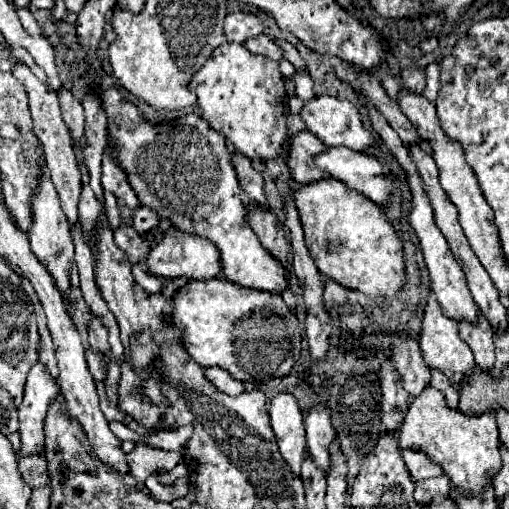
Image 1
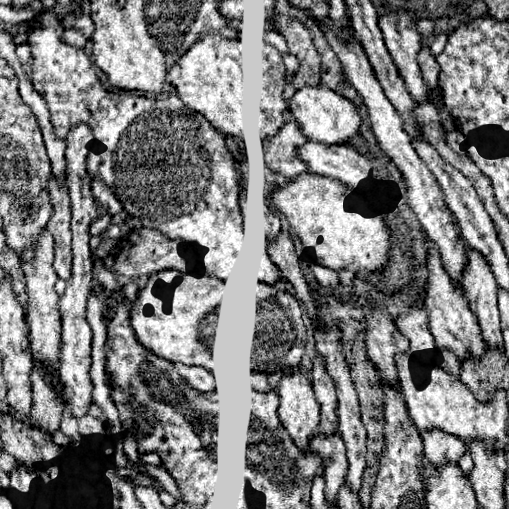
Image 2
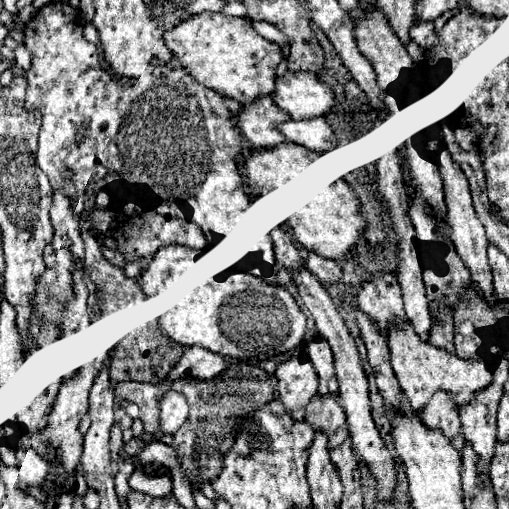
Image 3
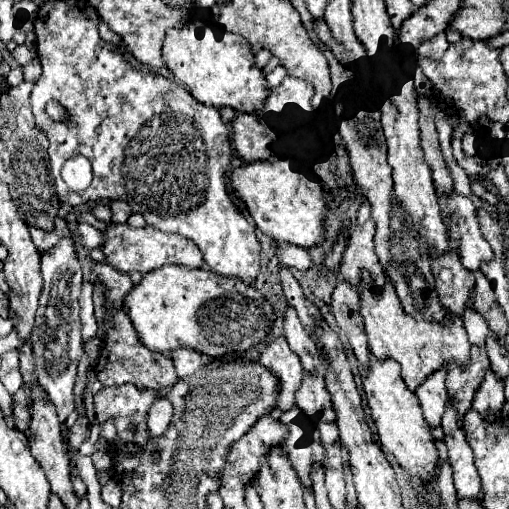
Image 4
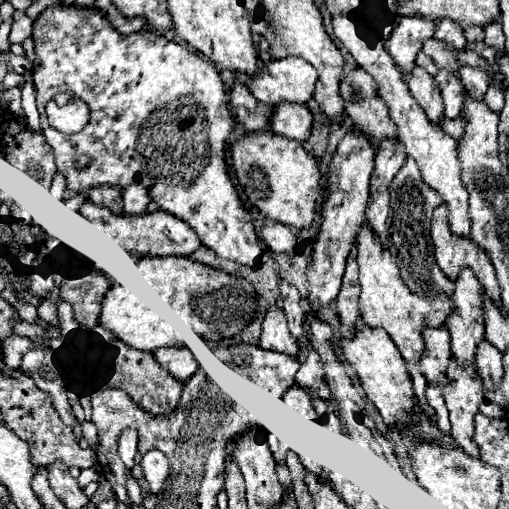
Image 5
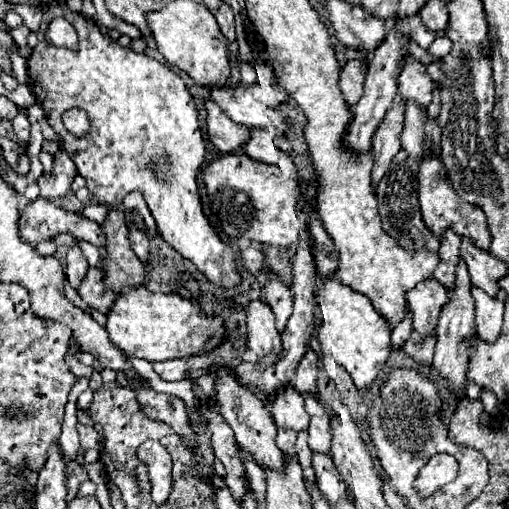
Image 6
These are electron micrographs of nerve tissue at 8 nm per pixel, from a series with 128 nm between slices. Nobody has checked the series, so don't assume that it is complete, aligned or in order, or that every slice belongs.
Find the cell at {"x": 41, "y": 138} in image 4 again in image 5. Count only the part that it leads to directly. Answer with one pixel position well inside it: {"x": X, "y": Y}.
{"x": 30, "y": 160}

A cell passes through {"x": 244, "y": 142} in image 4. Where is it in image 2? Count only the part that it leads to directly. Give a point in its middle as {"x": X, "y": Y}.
{"x": 279, "y": 154}

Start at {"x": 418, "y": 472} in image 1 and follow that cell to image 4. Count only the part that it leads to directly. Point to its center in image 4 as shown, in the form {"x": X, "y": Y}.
{"x": 432, "y": 394}

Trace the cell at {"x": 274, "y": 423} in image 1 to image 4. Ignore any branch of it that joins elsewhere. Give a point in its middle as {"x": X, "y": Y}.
{"x": 277, "y": 356}

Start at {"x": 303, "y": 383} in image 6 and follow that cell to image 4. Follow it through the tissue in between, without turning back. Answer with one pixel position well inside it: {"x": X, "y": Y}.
{"x": 312, "y": 397}

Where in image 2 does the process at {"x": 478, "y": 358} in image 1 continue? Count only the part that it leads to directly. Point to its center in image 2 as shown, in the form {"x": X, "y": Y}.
{"x": 482, "y": 292}

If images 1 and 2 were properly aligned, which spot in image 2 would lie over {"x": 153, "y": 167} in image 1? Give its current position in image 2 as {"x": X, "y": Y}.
{"x": 142, "y": 164}

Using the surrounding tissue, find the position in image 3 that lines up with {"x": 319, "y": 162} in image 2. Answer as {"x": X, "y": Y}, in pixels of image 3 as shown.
{"x": 313, "y": 141}

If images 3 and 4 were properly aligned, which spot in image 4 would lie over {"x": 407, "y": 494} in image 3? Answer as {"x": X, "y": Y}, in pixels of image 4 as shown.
{"x": 395, "y": 496}

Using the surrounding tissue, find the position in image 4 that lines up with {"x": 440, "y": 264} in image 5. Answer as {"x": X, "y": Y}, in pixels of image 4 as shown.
{"x": 439, "y": 270}

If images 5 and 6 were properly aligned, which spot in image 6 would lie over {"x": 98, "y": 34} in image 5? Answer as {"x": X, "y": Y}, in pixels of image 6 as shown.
{"x": 96, "y": 47}

